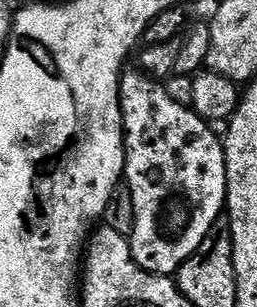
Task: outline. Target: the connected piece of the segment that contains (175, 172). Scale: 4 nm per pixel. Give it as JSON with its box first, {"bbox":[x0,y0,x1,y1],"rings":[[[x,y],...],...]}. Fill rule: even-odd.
{"bbox":[121,105,227,276],"rings":[[[166,105],[167,107],[129,107],[122,106],[121,123],[125,127],[125,173],[124,182],[129,185],[131,201],[135,201],[135,229],[129,234],[128,241],[131,245],[131,253],[135,261],[144,271],[150,271],[153,275],[176,276],[177,271],[203,245],[203,237],[211,233],[217,219],[222,218],[226,210],[225,198],[227,197],[227,165],[225,164],[225,145],[220,134],[216,135],[214,128],[206,120],[202,119],[192,106]]]}

